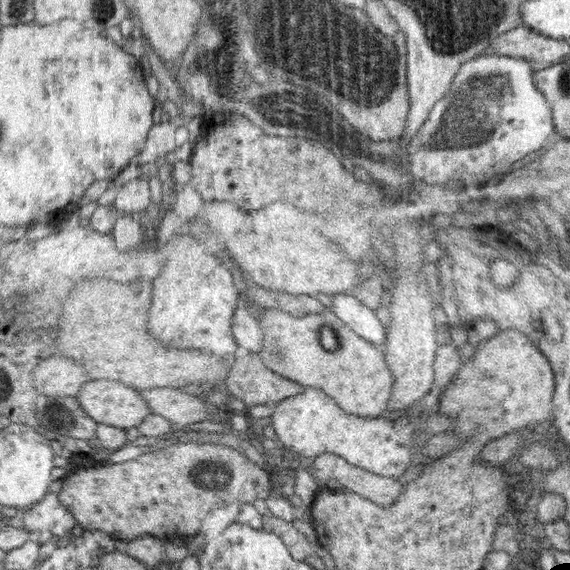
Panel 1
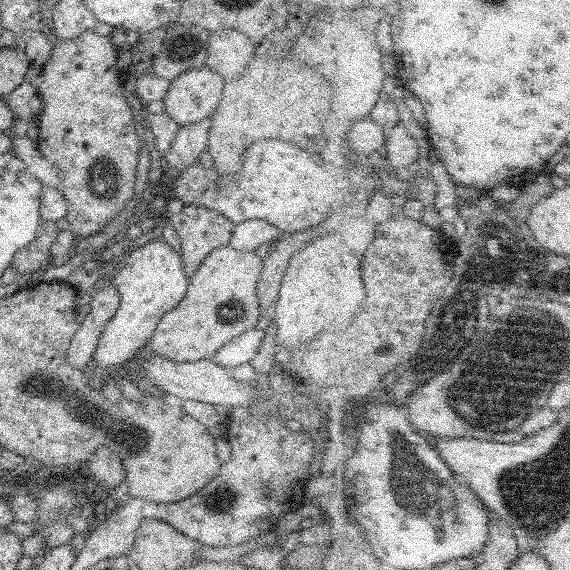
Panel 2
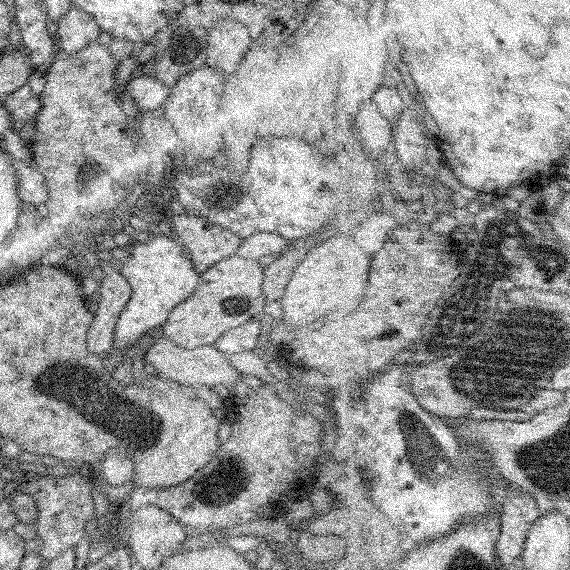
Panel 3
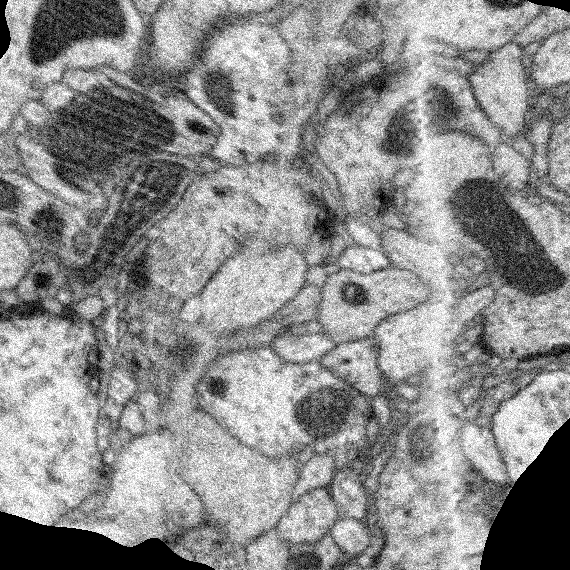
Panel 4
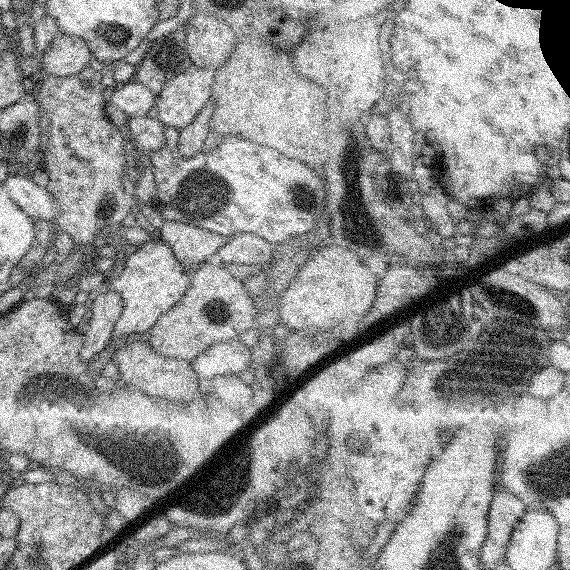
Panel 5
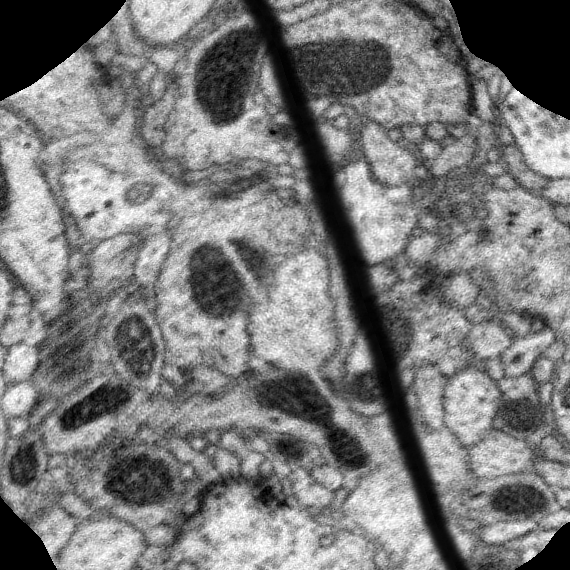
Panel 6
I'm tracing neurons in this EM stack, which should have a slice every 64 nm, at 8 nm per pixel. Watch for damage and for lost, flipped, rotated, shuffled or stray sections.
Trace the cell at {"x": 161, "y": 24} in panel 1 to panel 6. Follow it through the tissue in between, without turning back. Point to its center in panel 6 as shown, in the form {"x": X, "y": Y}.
{"x": 92, "y": 566}

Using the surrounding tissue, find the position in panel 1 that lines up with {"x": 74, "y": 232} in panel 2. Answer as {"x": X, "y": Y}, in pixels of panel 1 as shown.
{"x": 266, "y": 499}

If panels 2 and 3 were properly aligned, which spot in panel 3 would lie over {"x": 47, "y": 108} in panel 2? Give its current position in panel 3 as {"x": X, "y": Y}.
{"x": 46, "y": 108}

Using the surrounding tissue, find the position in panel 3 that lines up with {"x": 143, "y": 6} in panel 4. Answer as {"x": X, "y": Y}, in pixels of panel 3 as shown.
{"x": 519, "y": 490}

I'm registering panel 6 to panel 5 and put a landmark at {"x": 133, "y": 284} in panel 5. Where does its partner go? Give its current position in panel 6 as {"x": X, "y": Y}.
{"x": 382, "y": 200}

